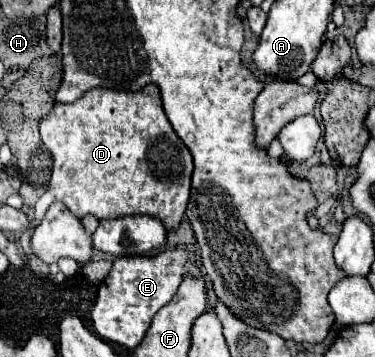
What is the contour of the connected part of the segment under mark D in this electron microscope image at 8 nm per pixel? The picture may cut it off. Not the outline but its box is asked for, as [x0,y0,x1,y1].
[20,83,192,278]

